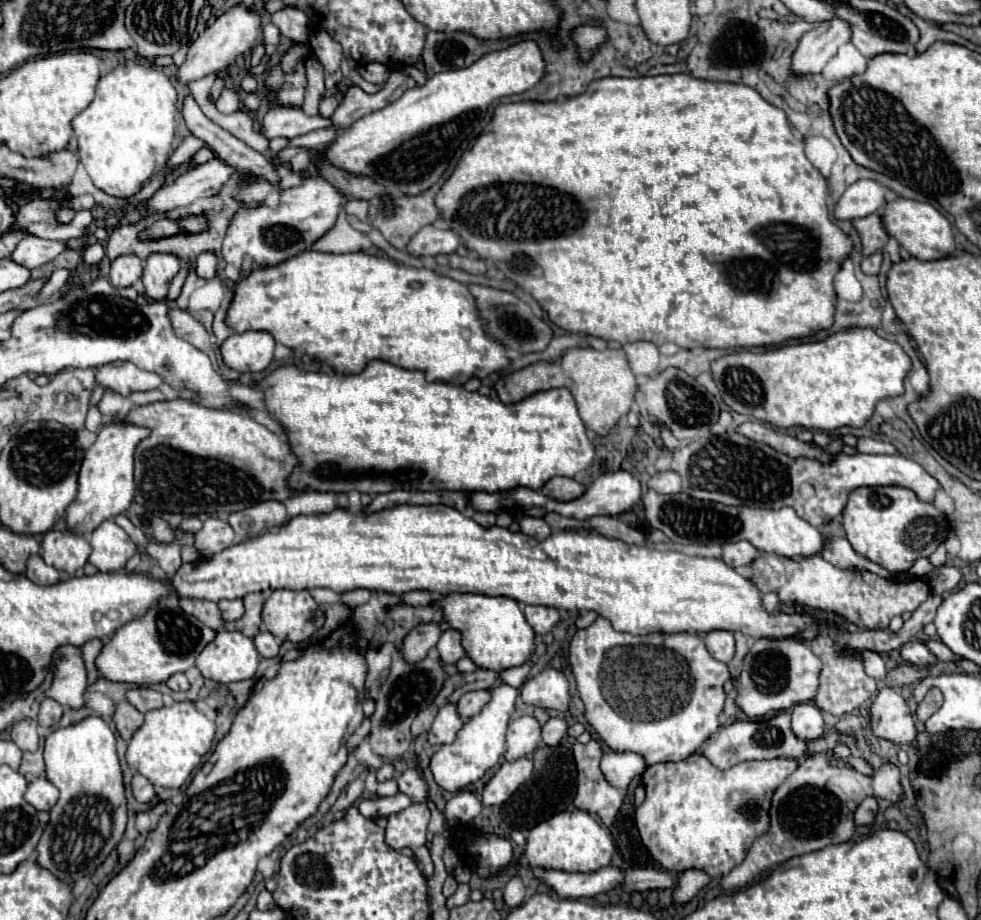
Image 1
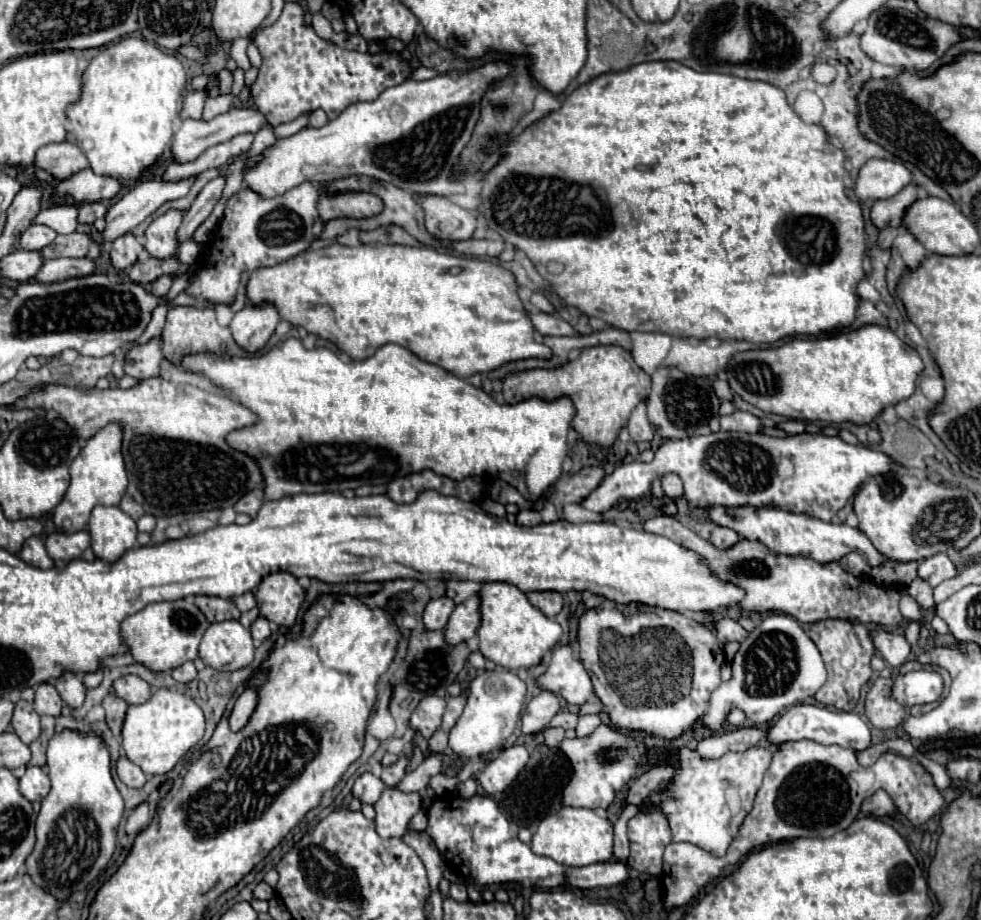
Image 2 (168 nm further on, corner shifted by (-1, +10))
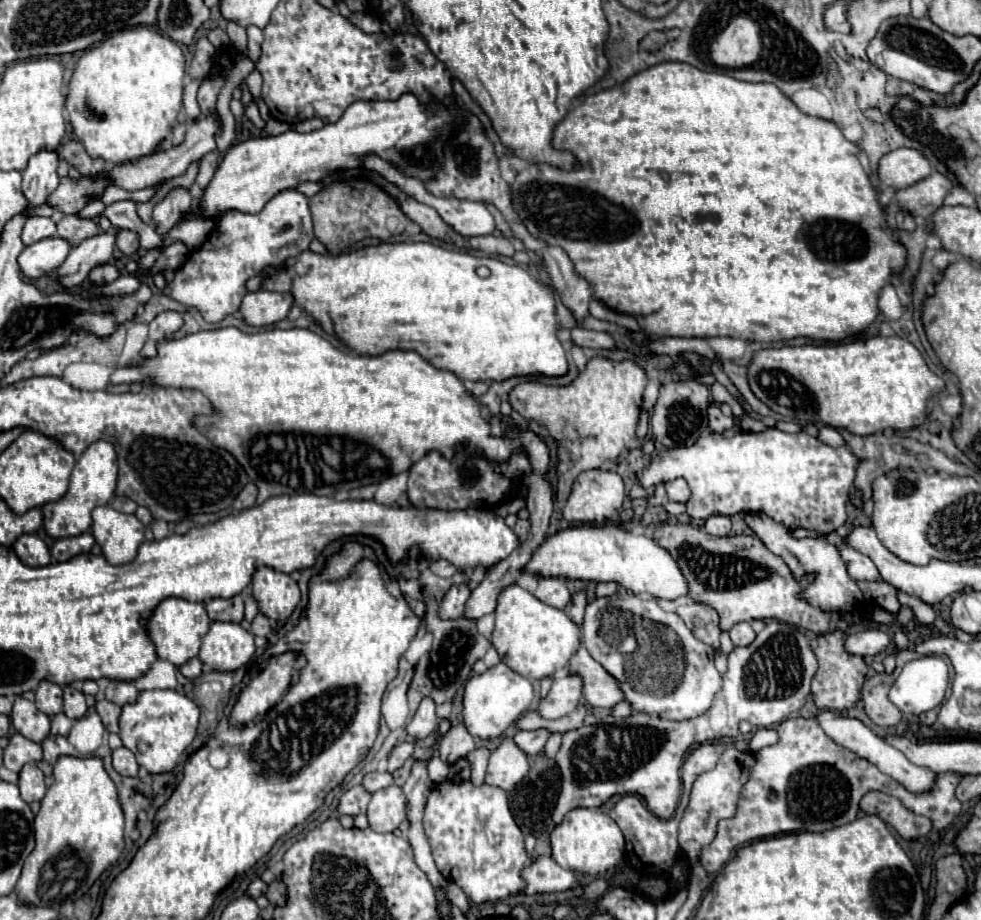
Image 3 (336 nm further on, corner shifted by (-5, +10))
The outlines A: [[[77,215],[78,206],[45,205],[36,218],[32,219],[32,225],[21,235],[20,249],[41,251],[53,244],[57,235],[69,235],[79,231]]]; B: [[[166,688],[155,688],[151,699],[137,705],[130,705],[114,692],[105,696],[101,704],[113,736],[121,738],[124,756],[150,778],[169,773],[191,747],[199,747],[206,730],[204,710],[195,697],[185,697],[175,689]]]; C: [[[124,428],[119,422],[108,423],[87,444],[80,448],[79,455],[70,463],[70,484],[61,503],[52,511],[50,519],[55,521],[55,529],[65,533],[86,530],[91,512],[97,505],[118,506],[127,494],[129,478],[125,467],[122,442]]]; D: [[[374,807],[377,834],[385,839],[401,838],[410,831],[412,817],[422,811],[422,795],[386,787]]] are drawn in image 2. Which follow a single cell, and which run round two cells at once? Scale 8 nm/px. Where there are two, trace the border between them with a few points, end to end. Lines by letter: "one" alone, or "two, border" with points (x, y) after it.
A: two, border (32, 224), (45, 224), (58, 234)
B: two, border (130, 705), (124, 716), (121, 737)
C: one
D: one

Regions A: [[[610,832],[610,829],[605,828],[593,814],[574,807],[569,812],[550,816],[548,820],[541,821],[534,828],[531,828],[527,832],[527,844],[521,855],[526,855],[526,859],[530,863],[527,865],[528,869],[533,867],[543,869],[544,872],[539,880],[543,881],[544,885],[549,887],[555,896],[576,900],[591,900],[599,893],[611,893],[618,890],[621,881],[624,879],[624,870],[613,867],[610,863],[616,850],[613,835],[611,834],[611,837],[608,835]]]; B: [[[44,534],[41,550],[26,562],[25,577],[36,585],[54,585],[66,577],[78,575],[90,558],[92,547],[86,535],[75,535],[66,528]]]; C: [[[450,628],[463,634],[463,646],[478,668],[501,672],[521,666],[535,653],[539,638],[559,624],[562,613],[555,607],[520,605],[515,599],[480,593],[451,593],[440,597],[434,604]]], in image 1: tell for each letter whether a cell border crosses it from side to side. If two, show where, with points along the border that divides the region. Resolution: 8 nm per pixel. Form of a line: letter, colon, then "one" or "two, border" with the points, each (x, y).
A: two, border (610, 865), (608, 864), (589, 872), (566, 871), (556, 868), (543, 869)
B: two, border (40, 553), (41, 558), (62, 575)
C: two, border (522, 605), (525, 620), (539, 637)

